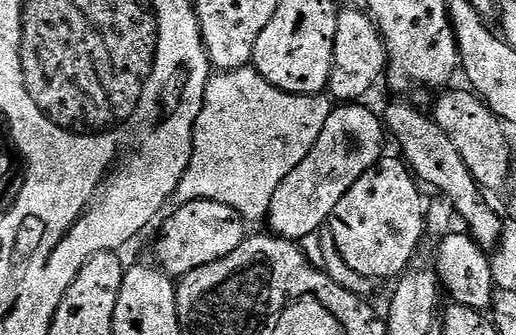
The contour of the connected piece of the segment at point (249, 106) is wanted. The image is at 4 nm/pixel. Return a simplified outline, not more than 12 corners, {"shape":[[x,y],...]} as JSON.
{"shape":[[210,76],[178,202],[264,222],[334,102]]}

